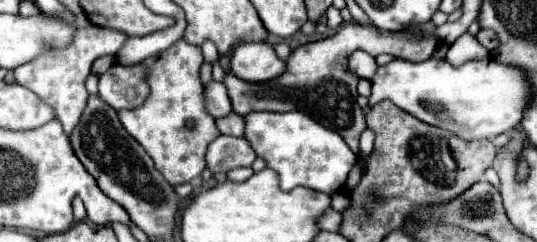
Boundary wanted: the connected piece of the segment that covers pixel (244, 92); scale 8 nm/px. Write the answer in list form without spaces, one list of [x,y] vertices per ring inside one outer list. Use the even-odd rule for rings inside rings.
[[[344,23],[334,37],[296,47],[286,59],[286,71],[280,77],[270,79],[266,83],[248,83],[238,79],[234,73],[226,73],[224,85],[228,89],[232,109],[238,115],[244,117],[252,111],[276,111],[276,113],[302,111],[312,119],[316,119],[318,123],[322,123],[326,129],[338,131],[342,139],[348,143],[348,147],[354,153],[358,153],[358,141],[362,131],[366,129],[366,121],[364,121],[364,109],[356,103],[358,77],[348,71],[348,65],[346,65],[348,57],[354,51],[362,49],[370,55],[390,53],[406,61],[426,61],[432,57],[436,47],[438,47],[438,41],[434,37],[424,37],[420,41],[406,41],[406,39],[394,37],[392,33],[376,31],[356,23]],[[338,103],[340,103],[340,113],[338,113]]]

